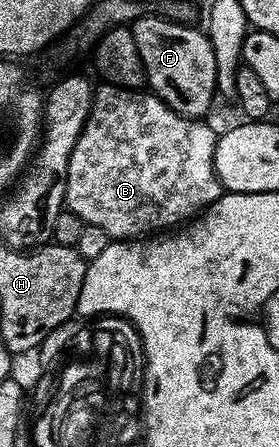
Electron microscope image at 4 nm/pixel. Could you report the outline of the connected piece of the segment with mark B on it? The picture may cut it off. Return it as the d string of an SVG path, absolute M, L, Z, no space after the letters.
M105 83L93 94L93 109L89 112L87 123L75 143L69 156L69 171L65 174L65 205L68 212L79 215L86 225L103 227L111 239L141 239L158 231L169 231L190 219L196 218L212 201L218 201L222 195L221 181L215 171L215 147L218 134L201 119L179 115L171 107L167 107L152 92L134 91L112 83Z

